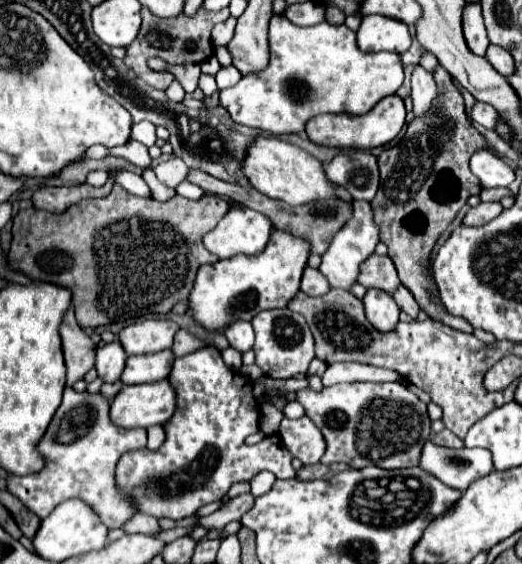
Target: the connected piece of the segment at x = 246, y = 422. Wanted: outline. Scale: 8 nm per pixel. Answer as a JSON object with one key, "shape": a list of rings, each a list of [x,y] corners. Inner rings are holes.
{"shape":[[[205,347],[185,357],[177,357],[169,377],[177,389],[177,411],[171,421],[165,423],[165,443],[157,451],[139,449],[125,453],[117,465],[117,485],[133,497],[139,513],[149,513],[157,519],[169,517],[177,521],[193,515],[199,507],[211,501],[223,499],[233,483],[249,483],[261,471],[271,471],[277,479],[295,477],[295,469],[291,467],[293,457],[285,449],[279,435],[265,437],[257,445],[245,443],[251,433],[259,431],[259,407],[253,397],[253,383],[247,377],[241,377],[241,373],[231,371],[215,347]]]}

